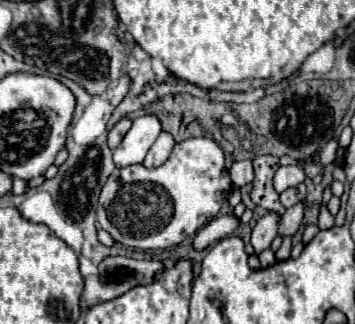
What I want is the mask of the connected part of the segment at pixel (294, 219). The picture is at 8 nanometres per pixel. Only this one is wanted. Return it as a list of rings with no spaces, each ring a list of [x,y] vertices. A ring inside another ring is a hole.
[[[295,204],[285,210],[285,214],[279,218],[279,236],[293,236],[299,230],[299,224],[303,220],[303,204]]]

